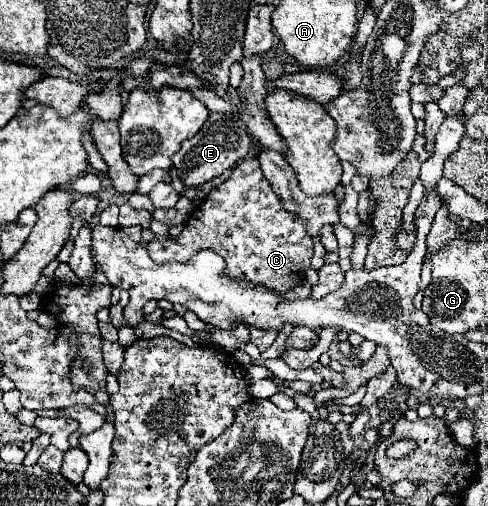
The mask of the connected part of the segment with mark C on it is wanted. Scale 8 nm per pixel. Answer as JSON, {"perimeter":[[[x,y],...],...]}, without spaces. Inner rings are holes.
{"perimeter":[[[243,159],[231,169],[227,181],[217,185],[205,201],[193,211],[179,237],[153,237],[147,251],[153,261],[185,261],[199,249],[213,249],[225,259],[225,275],[247,279],[255,285],[277,289],[279,293],[293,291],[311,267],[313,243],[307,235],[305,221],[297,213],[289,213],[255,159]]]}

